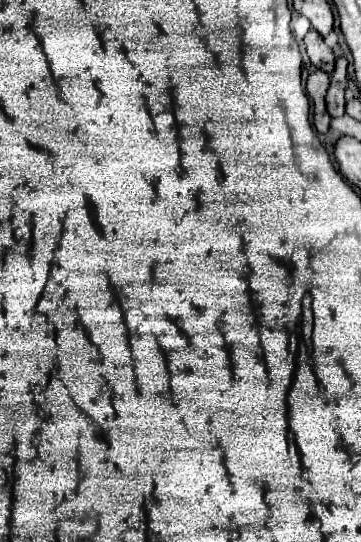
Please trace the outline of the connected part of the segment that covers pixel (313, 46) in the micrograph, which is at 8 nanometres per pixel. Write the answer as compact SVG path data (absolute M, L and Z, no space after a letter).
M310 30L308 36L304 38L304 44L306 44L306 52L308 52L312 64L316 68L332 74L332 70L334 70L334 52L324 44L322 36L316 30Z

